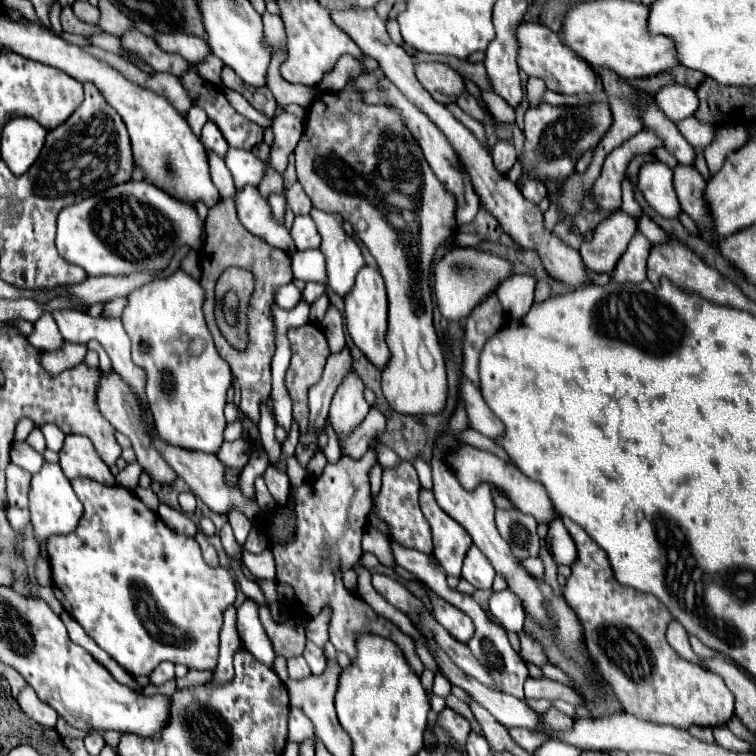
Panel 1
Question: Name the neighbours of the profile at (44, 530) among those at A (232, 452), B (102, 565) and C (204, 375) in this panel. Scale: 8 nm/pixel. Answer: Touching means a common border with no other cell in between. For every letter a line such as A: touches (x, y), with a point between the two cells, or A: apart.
A: apart
B: touches (79, 518)
C: apart

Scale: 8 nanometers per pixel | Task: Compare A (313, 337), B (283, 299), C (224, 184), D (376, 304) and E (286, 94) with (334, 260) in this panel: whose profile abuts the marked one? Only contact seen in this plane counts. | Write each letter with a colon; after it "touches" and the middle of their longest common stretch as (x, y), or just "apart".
A: apart
B: apart
C: apart
D: touches (354, 279)
E: apart

